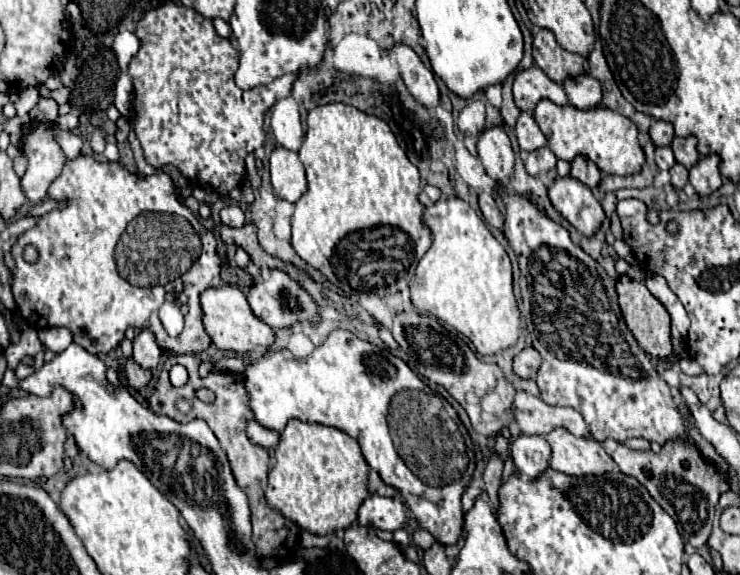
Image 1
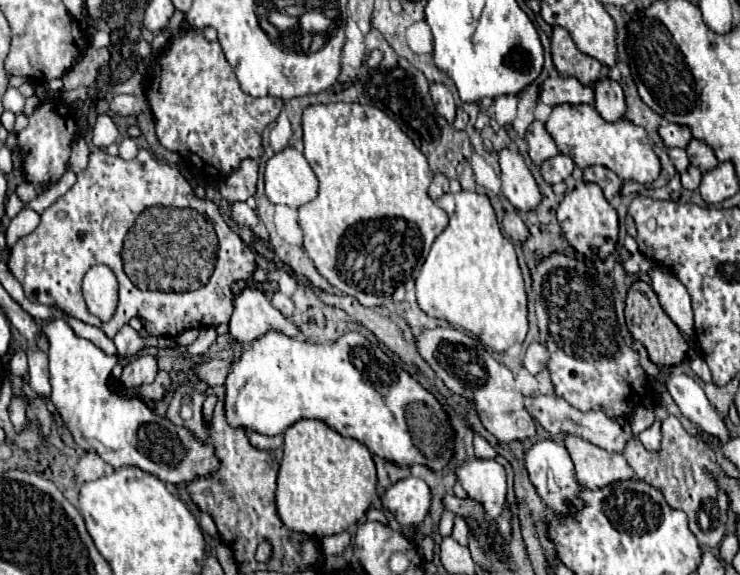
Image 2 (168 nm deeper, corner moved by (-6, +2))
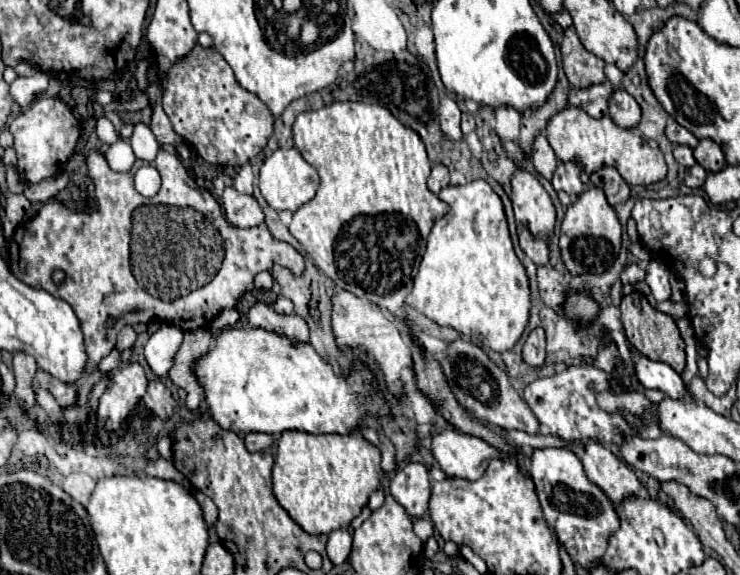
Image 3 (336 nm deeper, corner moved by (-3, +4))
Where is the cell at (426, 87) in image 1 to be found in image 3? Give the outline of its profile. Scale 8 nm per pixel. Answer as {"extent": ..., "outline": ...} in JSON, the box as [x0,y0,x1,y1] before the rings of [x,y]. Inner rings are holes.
{"extent":[439,98,461,140],"outline":[[[443,98],[439,106],[439,124],[449,140],[461,140],[461,110],[451,98]]]}

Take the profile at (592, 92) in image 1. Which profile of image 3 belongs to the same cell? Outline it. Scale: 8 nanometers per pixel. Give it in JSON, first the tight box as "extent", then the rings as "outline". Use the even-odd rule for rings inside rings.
{"extent":[609,90,641,128],"outline":[[[615,90],[609,100],[609,116],[621,128],[635,128],[641,120],[641,108],[633,96],[625,90]]]}

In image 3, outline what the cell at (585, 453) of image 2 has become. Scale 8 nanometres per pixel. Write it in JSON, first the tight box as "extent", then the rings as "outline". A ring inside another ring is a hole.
{"extent":[581,442,641,504],"outline":[[[585,442],[581,462],[585,466],[587,478],[595,482],[615,504],[635,496],[641,488],[635,470],[619,460],[611,450],[603,448],[599,442]]]}

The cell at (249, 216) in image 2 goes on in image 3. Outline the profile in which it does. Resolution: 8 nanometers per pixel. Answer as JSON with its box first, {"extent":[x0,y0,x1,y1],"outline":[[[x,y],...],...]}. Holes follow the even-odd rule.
{"extent":[223,186,265,230],"outline":[[[227,186],[223,190],[223,210],[225,210],[225,220],[231,226],[243,230],[259,226],[265,220],[259,202],[249,194],[237,192],[233,186]]]}

